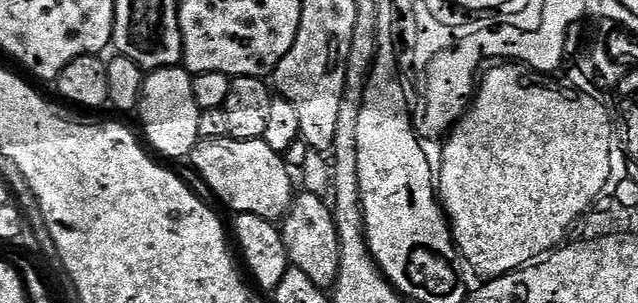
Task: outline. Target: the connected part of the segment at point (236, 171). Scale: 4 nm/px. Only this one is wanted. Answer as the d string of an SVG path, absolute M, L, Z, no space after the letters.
M225 135L199 140L190 153L189 160L194 161L194 169L206 180L206 185L226 205L234 208L235 214L251 213L265 217L267 221L277 222L286 216L296 189L290 186L290 173L286 170L283 154L272 151L266 141L238 141L237 138Z

